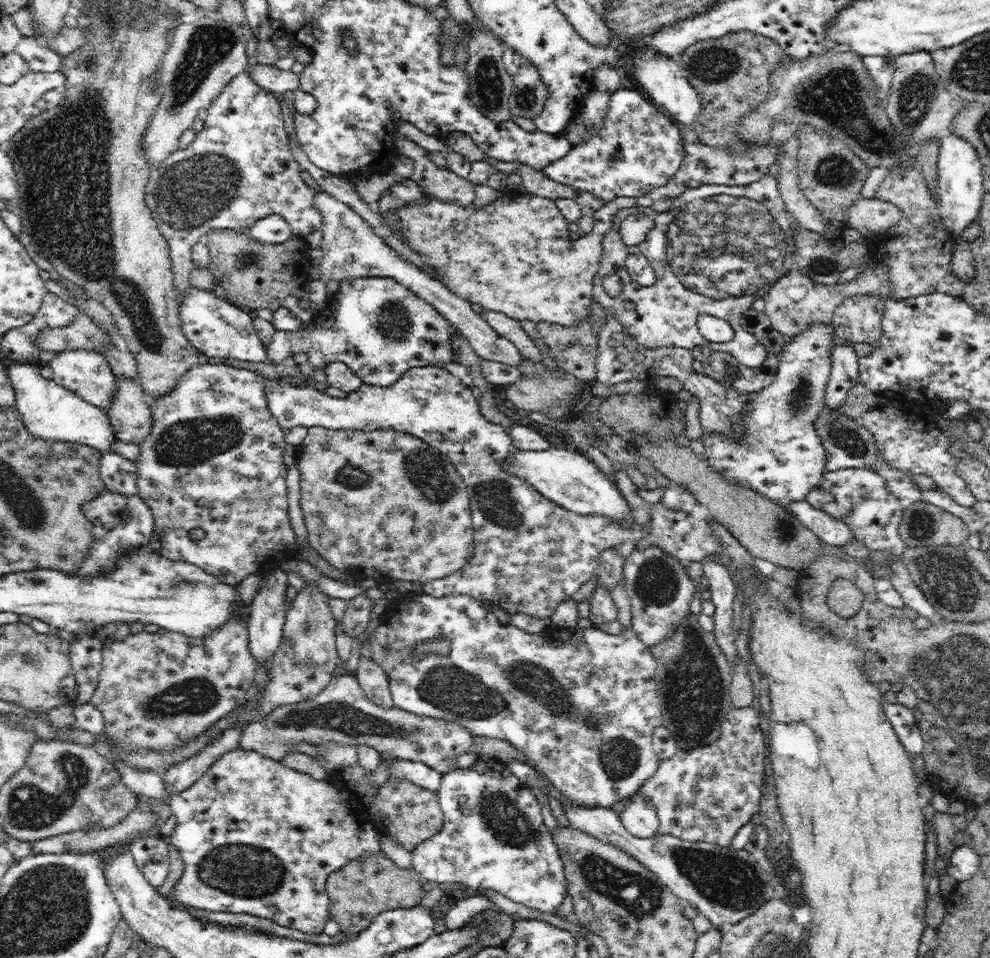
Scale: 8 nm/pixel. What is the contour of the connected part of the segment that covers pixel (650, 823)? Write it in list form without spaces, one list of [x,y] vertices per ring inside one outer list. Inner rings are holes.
[[[632,794],[632,798],[618,812],[618,818],[624,828],[637,838],[652,838],[658,833],[659,818],[653,804],[641,794]]]

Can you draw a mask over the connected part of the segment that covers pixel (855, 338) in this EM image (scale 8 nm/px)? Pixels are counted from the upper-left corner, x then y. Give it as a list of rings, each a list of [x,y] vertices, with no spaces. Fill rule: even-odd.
[[[861,296],[844,300],[831,320],[838,339],[850,344],[865,342],[878,348],[882,336],[880,320],[887,300],[881,296]]]

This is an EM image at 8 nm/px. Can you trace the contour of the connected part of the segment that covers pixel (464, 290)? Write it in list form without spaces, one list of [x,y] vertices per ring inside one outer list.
[[[528,193],[528,195],[518,194],[516,196],[508,196],[508,194],[500,195],[496,200],[493,200],[491,204],[487,204],[486,207],[482,207],[479,210],[475,210],[474,203],[468,204],[468,206],[460,206],[455,202],[444,202],[439,198],[434,198],[428,195],[426,202],[418,202],[418,204],[412,204],[412,206],[402,206],[396,214],[381,214],[380,216],[385,221],[386,227],[384,231],[385,234],[390,234],[396,236],[398,239],[406,240],[404,243],[406,246],[409,245],[414,252],[418,253],[425,264],[430,267],[434,267],[438,272],[436,280],[442,281],[446,288],[450,290],[455,296],[462,298],[463,300],[468,300],[471,304],[478,304],[483,310],[492,310],[497,314],[506,314],[510,318],[516,320],[533,320],[534,322],[552,322],[556,324],[561,324],[562,326],[578,326],[584,316],[589,314],[591,309],[591,304],[593,302],[593,280],[594,276],[598,274],[600,266],[602,264],[602,252],[603,252],[603,241],[604,236],[610,229],[612,229],[612,224],[614,220],[614,215],[623,208],[638,207],[636,204],[636,199],[634,197],[618,197],[614,198],[612,202],[602,205],[594,214],[595,225],[593,229],[588,234],[582,234],[582,237],[574,242],[570,241],[569,235],[570,230],[568,230],[568,222],[566,217],[560,212],[557,204],[554,200],[544,198],[542,196],[536,196],[534,194]]]

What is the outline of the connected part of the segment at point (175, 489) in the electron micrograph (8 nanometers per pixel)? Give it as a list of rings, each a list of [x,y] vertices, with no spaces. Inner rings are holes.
[[[203,363],[190,368],[178,381],[170,394],[163,396],[161,401],[150,406],[152,409],[152,430],[144,442],[140,442],[140,454],[136,460],[136,484],[138,495],[150,508],[154,517],[154,532],[149,540],[149,545],[156,553],[176,561],[194,564],[208,574],[214,575],[220,582],[230,585],[239,585],[244,578],[254,573],[269,573],[275,567],[280,567],[283,562],[298,556],[296,535],[292,529],[288,507],[288,492],[286,491],[287,468],[282,461],[282,452],[286,448],[286,433],[280,428],[276,417],[268,409],[268,397],[264,391],[264,376],[246,370],[246,368],[233,368],[226,364]],[[202,528],[205,532],[203,539],[192,541],[190,530]]]

